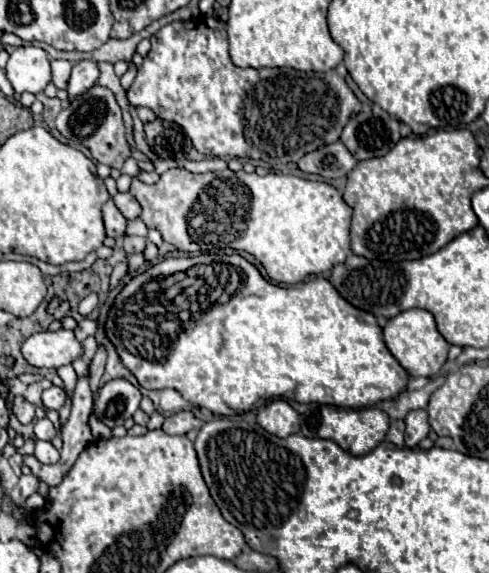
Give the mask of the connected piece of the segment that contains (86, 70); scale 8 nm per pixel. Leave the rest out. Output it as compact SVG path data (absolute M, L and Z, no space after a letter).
M82 60L78 64L74 64L72 68L72 76L68 82L68 96L70 100L76 100L76 96L82 96L84 92L88 92L88 88L92 88L98 80L98 66L92 60Z

